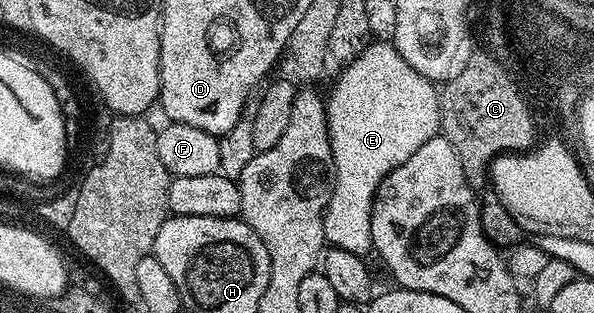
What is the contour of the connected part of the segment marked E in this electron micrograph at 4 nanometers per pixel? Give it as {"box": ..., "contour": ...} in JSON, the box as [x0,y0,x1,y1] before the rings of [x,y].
{"box":[325,43,441,255],"contour":[[[392,43],[368,44],[359,57],[342,70],[332,85],[333,90],[329,97],[327,93],[325,106],[333,156],[333,194],[325,208],[325,239],[334,249],[365,255],[373,249],[371,211],[373,197],[382,179],[395,167],[407,163],[407,159],[411,159],[411,155],[415,155],[415,151],[419,151],[427,139],[438,136],[441,124],[439,89],[434,82],[419,75],[419,71],[415,71],[415,67],[411,67],[411,63],[399,55]]]}

